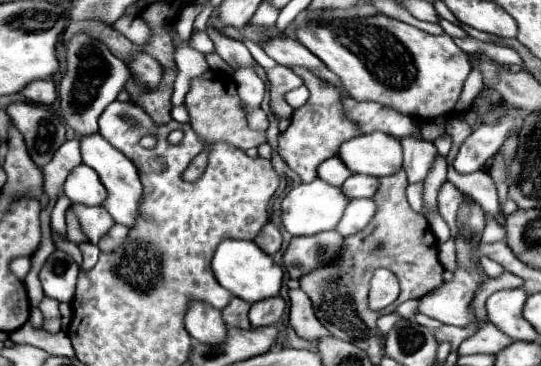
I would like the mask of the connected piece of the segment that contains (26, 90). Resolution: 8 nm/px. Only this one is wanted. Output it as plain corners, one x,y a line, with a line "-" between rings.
39,79
39,81
31,81
29,85
25,85
19,91
21,97
25,97
29,103
37,103
37,105
51,105
57,97
55,93
55,83
51,79

